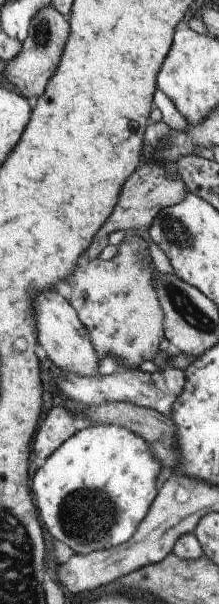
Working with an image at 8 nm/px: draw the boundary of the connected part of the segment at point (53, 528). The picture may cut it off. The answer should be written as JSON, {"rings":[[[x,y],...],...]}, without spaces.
{"rings":[[[93,424],[72,435],[53,451],[35,473],[30,491],[38,517],[41,517],[51,536],[65,543],[76,554],[89,555],[113,549],[133,537],[157,497],[163,477],[160,474],[164,471],[141,435],[119,425]]]}

